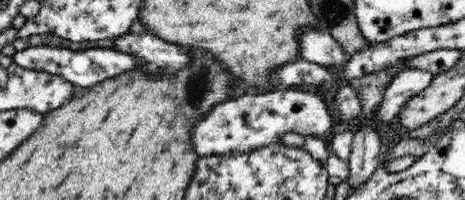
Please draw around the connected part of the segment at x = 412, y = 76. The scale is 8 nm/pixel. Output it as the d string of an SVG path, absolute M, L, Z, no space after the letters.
M403 69L391 78L390 85L386 87L383 102L374 114L376 125L381 132L382 125L389 126L399 113L403 113L405 105L423 93L430 85L434 75L419 69Z

